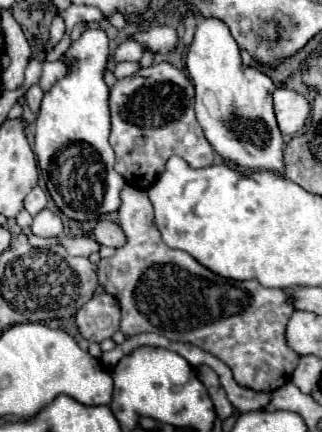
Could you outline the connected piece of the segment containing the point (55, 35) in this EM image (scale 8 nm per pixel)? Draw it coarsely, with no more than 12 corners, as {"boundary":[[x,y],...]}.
{"boundary":[[54,16],[50,26],[50,44],[56,46],[62,40],[62,28],[66,32],[64,20]]}

